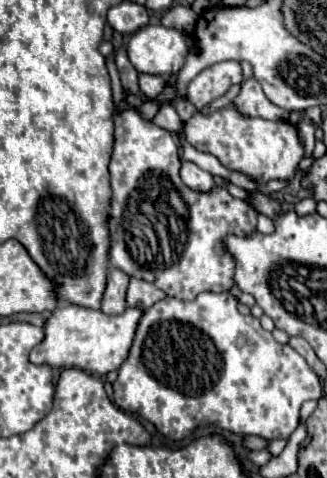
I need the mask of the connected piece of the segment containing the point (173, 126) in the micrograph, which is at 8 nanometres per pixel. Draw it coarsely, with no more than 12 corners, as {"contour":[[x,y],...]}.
{"contour":[[163,105],[153,123],[179,133],[181,123],[173,105]]}

